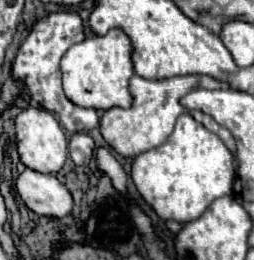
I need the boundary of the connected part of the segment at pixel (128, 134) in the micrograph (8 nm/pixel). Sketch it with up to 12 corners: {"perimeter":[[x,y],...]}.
{"perimeter":[[210,76],[130,78],[132,108],[110,108],[104,140],[124,158],[162,144],[194,88]]}

